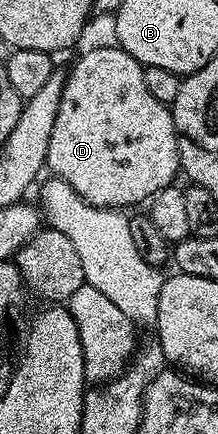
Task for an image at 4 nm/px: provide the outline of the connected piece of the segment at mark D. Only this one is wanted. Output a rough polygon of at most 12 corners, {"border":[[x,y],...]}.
{"border":[[112,44],[68,70],[48,168],[124,210],[181,169],[170,106]]}

